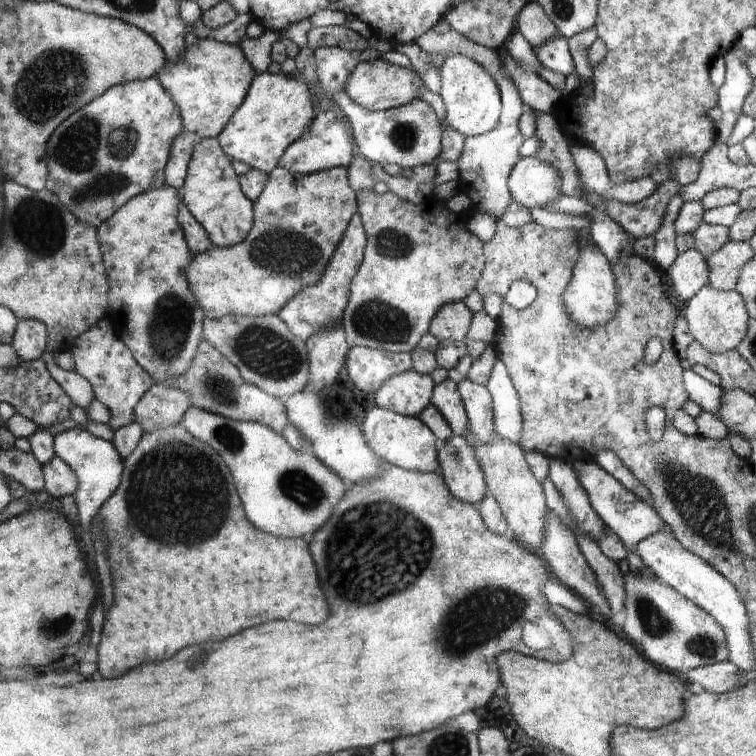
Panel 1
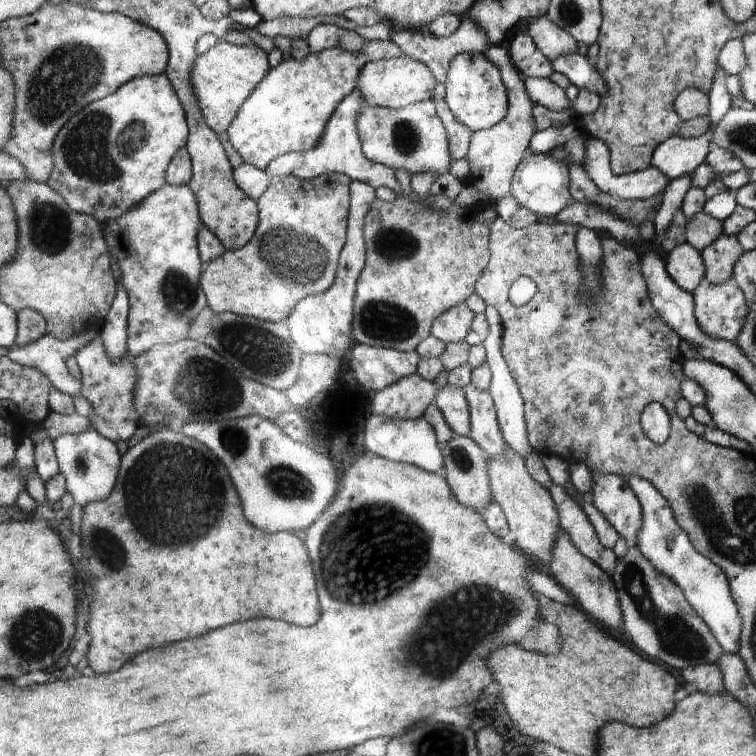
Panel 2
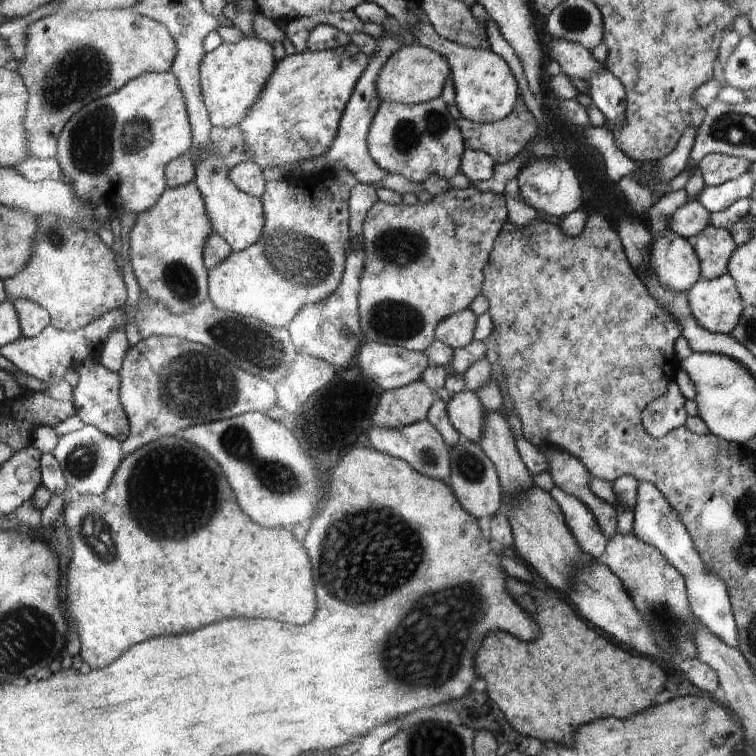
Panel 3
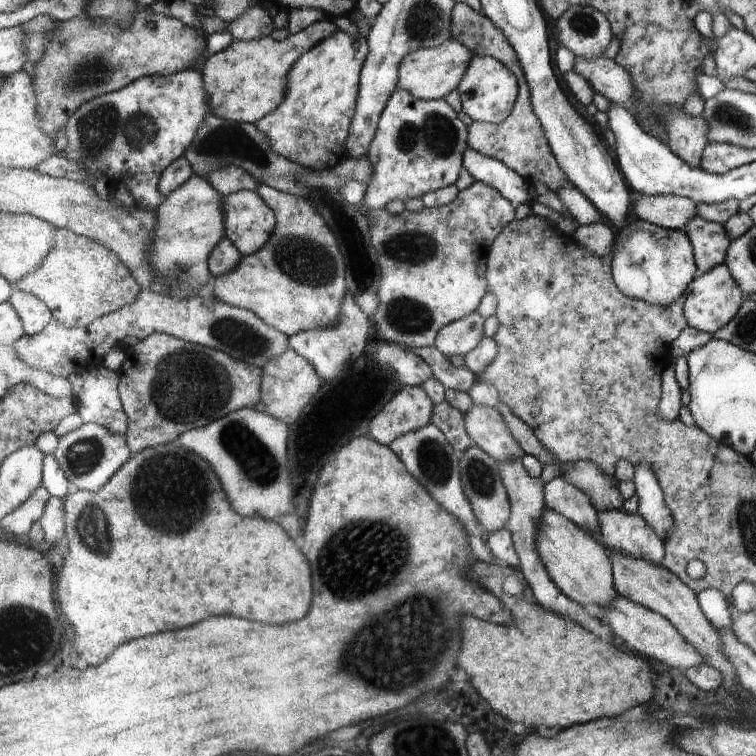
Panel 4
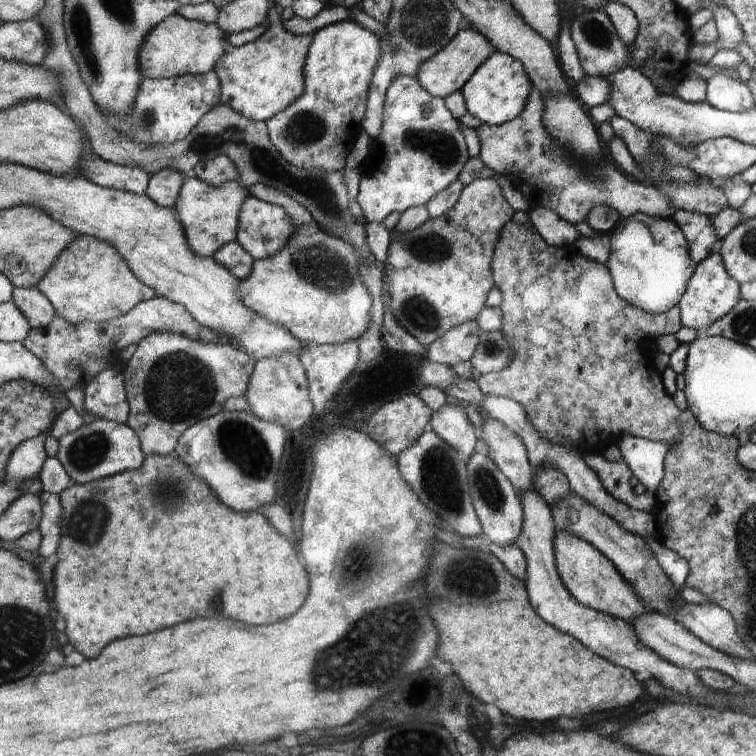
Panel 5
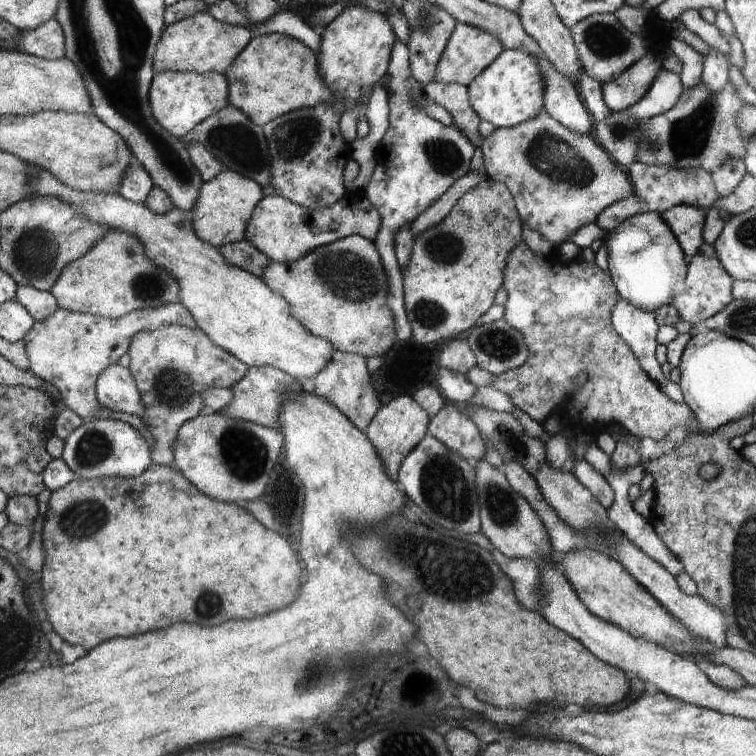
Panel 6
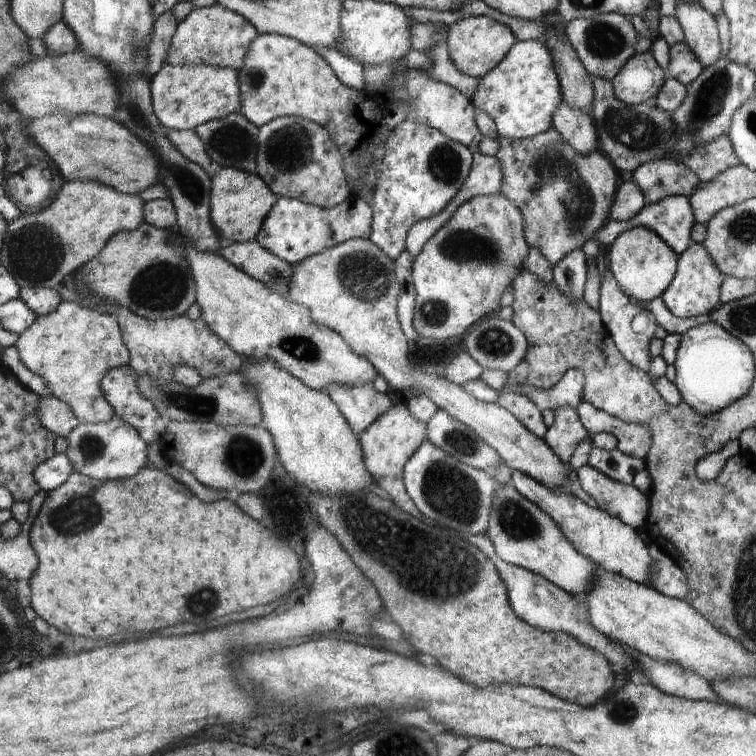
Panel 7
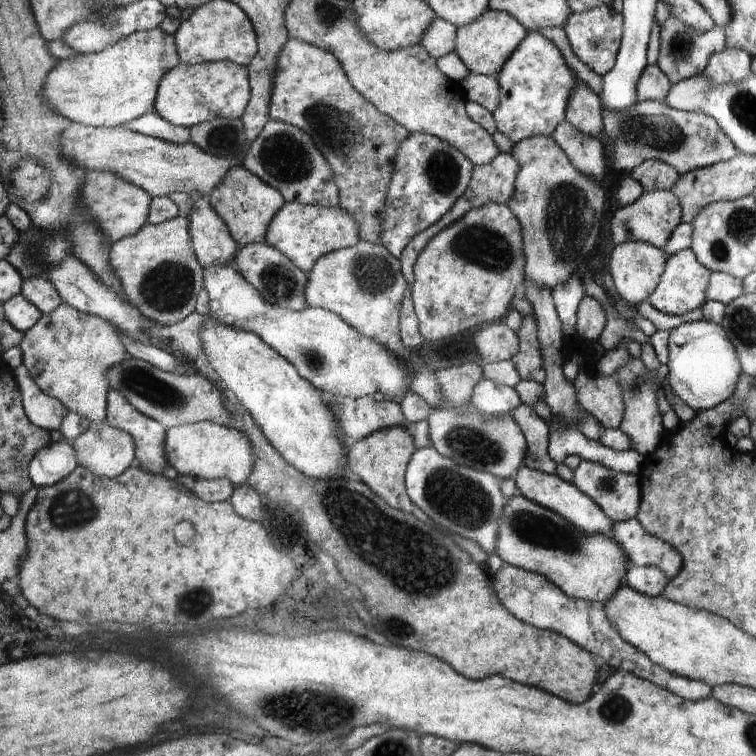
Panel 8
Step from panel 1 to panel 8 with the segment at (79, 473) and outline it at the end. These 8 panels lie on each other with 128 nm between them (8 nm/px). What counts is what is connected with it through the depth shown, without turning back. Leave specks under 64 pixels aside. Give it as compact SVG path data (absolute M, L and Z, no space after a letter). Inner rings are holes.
M91 422L88 430L71 443L76 452L78 466L83 466L102 478L120 477L125 470L131 467L132 460L137 457L137 446L133 436L128 431L118 430L117 427L108 426L105 422Z

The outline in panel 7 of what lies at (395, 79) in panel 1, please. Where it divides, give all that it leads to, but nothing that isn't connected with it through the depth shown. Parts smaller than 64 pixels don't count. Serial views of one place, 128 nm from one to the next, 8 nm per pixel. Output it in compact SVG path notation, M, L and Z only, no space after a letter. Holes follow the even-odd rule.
M488 16L464 18L448 26L449 57L462 74L470 75L472 78L481 79L496 69L516 42L517 39L508 26Z

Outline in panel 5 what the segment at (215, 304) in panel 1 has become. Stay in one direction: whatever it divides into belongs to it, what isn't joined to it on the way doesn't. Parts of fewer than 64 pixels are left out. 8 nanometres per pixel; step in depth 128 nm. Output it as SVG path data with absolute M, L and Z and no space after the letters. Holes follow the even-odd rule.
M258 183L249 189L249 194L266 203L273 203L284 208L291 218L295 218L294 224L298 228L297 233L281 253L270 259L255 260L251 276L241 282L240 294L245 306L258 315L285 327L295 338L304 343L338 345L347 341L358 341L369 330L373 321L372 291L361 280L361 268L365 264L365 258L357 252L354 246L342 238L320 229L310 212L284 191L277 190L274 186Z

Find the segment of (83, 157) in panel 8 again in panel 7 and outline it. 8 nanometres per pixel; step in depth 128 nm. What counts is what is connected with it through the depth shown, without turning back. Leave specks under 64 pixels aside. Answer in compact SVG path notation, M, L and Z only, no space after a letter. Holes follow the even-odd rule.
M52 114L30 120L28 132L42 152L56 164L65 182L101 182L122 194L140 192L160 182L161 169L153 150L127 126L96 114L74 117Z

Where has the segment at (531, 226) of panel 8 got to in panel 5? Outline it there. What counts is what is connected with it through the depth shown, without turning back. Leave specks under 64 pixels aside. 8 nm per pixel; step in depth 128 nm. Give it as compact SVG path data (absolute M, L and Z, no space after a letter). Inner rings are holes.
M533 88L530 94L529 103L524 113L514 121L502 125L488 125L483 123L477 130L480 136L481 150L479 158L481 162L489 167L498 175L505 176L510 183L516 187L530 208L535 206L552 210L555 214L566 223L577 224L586 221L589 214L596 206L607 205L622 216L629 217L637 213L643 213L650 217L668 217L672 218L677 212L677 208L673 206L673 200L668 199L659 189L654 188L648 183L638 183L628 180L624 174L620 174L618 170L605 160L601 163L587 161L584 157L580 157L574 150L567 148L557 139L554 139L548 133L544 123L545 102L541 96L541 92Z

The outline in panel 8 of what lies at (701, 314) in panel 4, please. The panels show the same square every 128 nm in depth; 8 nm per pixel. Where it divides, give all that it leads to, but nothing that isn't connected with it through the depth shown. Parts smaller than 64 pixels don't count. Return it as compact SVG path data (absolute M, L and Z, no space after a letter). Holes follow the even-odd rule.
M691 248L678 250L673 255L669 255L661 284L647 300L656 310L667 315L683 315L692 312L692 310L700 309L707 302L711 276L712 272L698 260Z

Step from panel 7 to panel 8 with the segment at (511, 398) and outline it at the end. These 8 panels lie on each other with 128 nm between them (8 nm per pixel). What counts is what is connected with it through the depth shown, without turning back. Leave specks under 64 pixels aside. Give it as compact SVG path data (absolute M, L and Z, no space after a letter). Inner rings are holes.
M523 402L509 413L510 418L521 427L522 434L528 440L528 453L524 465L546 474L556 475L556 464L548 454L549 428L536 414L536 410Z

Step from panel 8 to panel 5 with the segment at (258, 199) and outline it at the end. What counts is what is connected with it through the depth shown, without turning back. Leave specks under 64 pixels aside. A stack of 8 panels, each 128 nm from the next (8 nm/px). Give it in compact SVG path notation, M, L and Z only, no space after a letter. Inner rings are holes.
M195 177L181 187L174 207L177 209L178 219L185 228L189 248L197 256L212 257L222 246L237 241L242 204L248 196L249 190L238 181L227 181L221 186L214 187Z

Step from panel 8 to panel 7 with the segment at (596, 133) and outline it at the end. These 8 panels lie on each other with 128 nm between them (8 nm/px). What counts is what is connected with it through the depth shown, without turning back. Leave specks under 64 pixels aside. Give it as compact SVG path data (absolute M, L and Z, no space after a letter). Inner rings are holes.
M554 12L549 13L544 22L552 26L546 36L546 46L552 51L557 73L560 75L561 91L564 101L574 110L590 112L596 104L596 88L593 78L585 65L578 58L577 51L566 35L565 22L561 16Z

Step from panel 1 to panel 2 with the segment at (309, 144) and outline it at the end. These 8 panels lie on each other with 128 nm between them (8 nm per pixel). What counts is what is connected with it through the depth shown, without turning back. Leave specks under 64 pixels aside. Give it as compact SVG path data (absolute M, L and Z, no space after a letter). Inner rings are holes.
M358 86L346 96L336 108L330 121L324 128L324 133L313 149L293 151L275 160L269 167L268 174L271 177L296 177L298 179L314 179L322 174L341 173L348 175L350 180L361 181L370 184L374 188L387 187L401 196L401 185L395 176L395 171L388 166L376 164L366 159L364 144L361 142L360 132L357 130L357 122L360 119L363 108L361 91Z

